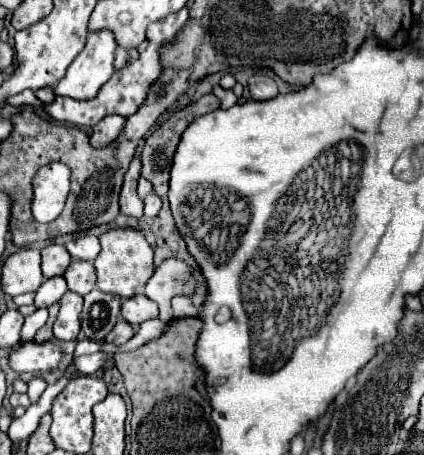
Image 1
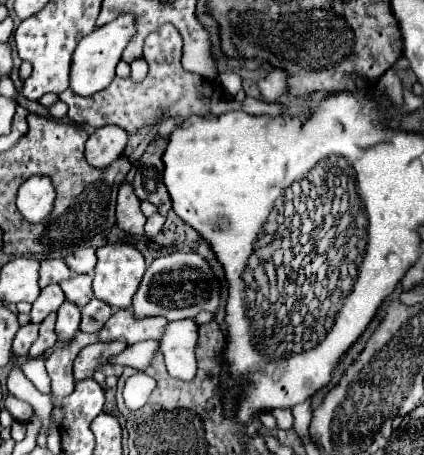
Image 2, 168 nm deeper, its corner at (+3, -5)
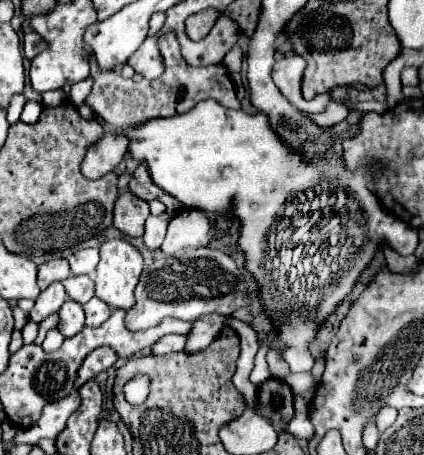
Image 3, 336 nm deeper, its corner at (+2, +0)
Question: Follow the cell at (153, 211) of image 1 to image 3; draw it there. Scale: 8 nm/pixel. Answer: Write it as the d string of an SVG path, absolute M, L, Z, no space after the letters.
M149 215L145 221L145 233L143 233L143 245L153 251L159 249L163 239L165 239L165 231L167 231L167 221L169 215Z

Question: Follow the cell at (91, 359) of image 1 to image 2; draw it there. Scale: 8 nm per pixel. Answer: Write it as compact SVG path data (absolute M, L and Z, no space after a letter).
M144 340L144 342L136 342L132 346L126 346L124 352L120 352L114 358L108 358L108 364L116 366L132 366L136 370L144 370L150 364L150 358L154 356L154 350L158 350L158 342L156 340Z

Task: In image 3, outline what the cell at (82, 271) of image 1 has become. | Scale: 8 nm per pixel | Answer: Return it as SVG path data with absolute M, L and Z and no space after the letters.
M71 275L67 281L63 281L63 287L69 295L69 299L77 303L87 303L95 293L93 293L93 279L89 275Z

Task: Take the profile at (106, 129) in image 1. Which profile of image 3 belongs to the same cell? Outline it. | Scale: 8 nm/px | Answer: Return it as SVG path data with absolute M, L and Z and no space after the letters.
M107 131L85 155L81 163L81 173L87 179L101 179L103 175L117 169L127 153L127 137L115 131Z

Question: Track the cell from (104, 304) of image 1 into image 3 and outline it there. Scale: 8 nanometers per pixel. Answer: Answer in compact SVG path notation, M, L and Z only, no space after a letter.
M97 297L87 301L83 307L85 307L85 315L87 315L87 325L89 327L99 327L111 315L111 307L107 303L103 303L101 299L97 299Z

